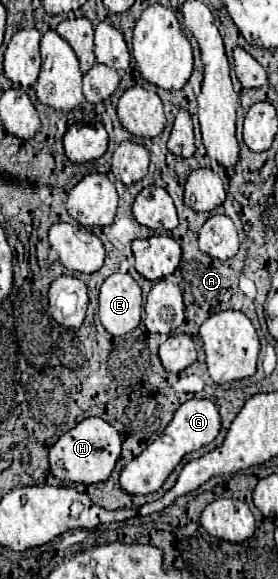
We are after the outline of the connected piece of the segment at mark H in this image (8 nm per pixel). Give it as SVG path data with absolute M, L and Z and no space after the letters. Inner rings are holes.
M85 418L49 448L49 472L59 480L97 484L107 480L121 454L121 436L103 418Z

